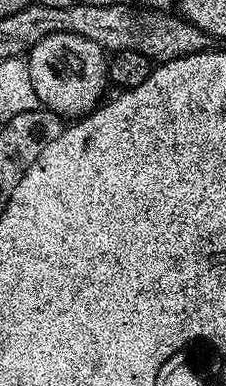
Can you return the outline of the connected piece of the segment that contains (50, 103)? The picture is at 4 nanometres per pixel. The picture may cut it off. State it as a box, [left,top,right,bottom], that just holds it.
[25,33,109,119]

